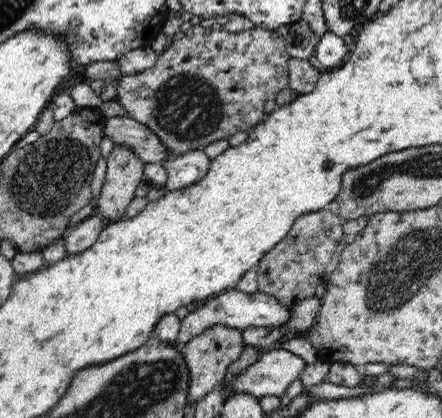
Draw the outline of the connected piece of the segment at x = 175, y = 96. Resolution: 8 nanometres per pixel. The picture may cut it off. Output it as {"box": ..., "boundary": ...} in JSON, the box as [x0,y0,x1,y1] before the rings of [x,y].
{"box":[112,25,290,158],"boundary":[[[192,25],[185,33],[184,38],[173,42],[170,48],[167,48],[167,50],[165,49],[152,68],[135,75],[127,76],[121,74],[119,77],[113,78],[112,80],[116,80],[117,95],[115,100],[123,105],[123,108],[127,111],[127,116],[137,120],[140,124],[147,126],[161,140],[161,143],[167,147],[167,153],[169,153],[167,158],[173,158],[189,151],[203,151],[203,149],[207,148],[211,143],[220,140],[229,141],[231,137],[238,132],[249,132],[253,130],[265,116],[265,112],[263,111],[263,108],[265,108],[265,102],[274,97],[274,95],[276,95],[280,90],[288,88],[289,60],[290,57],[289,54],[287,54],[285,40],[276,32],[276,30],[263,30],[255,27],[250,31],[231,33],[225,30],[215,32],[215,30],[211,30],[210,28],[203,28],[203,26],[200,25]]]}

